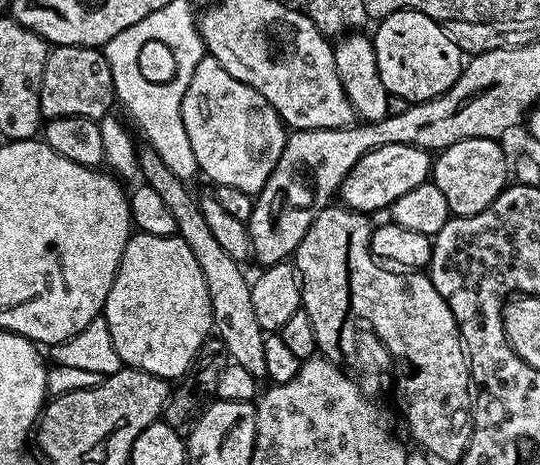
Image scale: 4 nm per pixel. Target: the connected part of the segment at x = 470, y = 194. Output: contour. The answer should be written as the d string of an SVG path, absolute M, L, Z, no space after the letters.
M466 138L462 142L454 142L454 146L441 148L433 159L430 180L431 183L438 186L438 190L442 190L442 194L446 198L446 206L452 216L478 214L482 210L486 210L486 206L490 206L490 202L494 202L494 198L498 198L498 194L504 191L510 180L510 160L504 157L500 143L499 139Z

